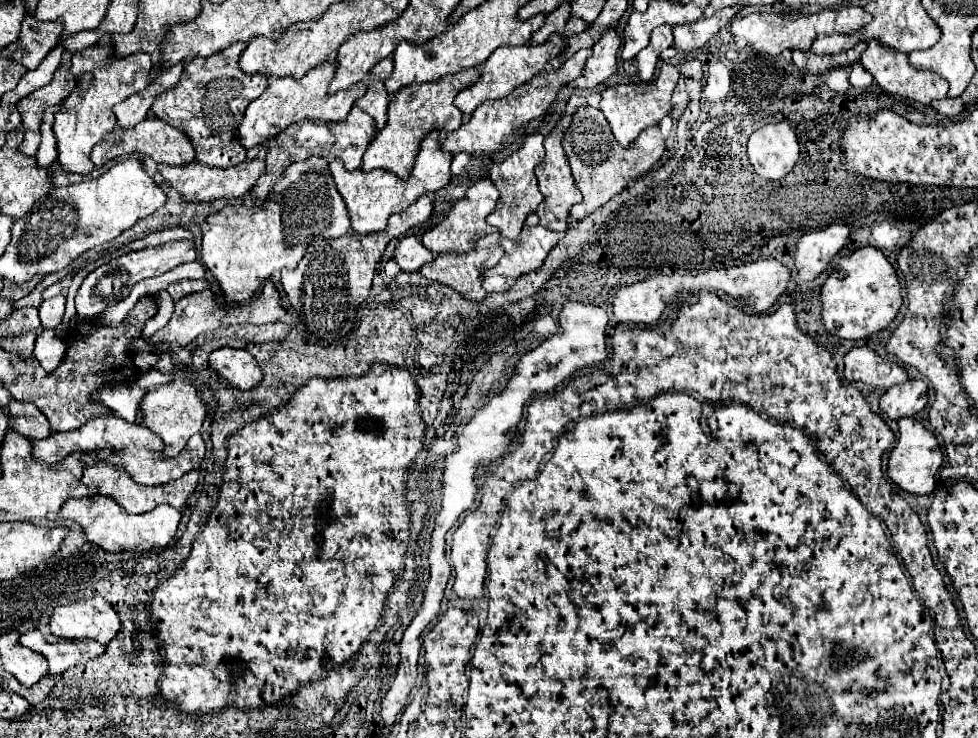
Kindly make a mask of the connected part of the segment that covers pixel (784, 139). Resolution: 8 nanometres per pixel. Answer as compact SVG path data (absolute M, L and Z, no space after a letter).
M787 123L763 125L751 133L747 153L759 177L769 181L783 179L799 159L797 135Z

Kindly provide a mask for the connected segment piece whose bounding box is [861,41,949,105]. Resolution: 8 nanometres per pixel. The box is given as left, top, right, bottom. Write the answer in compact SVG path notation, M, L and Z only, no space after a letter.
M869 41L865 53L861 55L861 65L865 67L865 71L869 71L875 79L875 83L889 95L899 95L899 97L907 97L913 99L917 103L929 105L933 99L943 99L947 95L947 81L935 73L929 71L917 71L909 65L907 55L901 53L889 53L889 49L881 49L881 45L877 45L877 41Z

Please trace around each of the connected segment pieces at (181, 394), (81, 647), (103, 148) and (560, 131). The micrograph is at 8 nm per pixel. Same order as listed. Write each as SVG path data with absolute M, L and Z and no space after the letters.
M175 377L167 385L149 389L139 401L139 411L143 413L143 425L163 439L163 443L165 443L163 455L167 455L167 457L177 457L181 453L181 449L187 445L189 437L201 429L201 423L207 415L207 407L201 401L201 397L197 395L197 389L183 377Z
M39 629L27 631L19 637L19 643L23 647L29 647L33 651L39 651L47 657L49 667L51 667L51 675L63 673L65 669L73 667L73 665L83 665L89 659L99 657L105 647L99 645L93 639L79 639L79 641L65 641L63 637L55 637L55 635L47 635L41 633Z
M147 117L145 121L141 121L141 125L135 125L133 129L113 129L111 133L107 133L91 151L91 161L95 163L95 169L101 169L109 159L119 157L121 153L145 153L147 157L151 157L155 163L165 163L165 165L187 165L193 161L193 147L189 145L187 137L167 125L157 121L155 117Z
M571 95L571 99L567 101L567 107L565 107L565 113L561 117L561 121L557 123L557 127L547 135L545 139L545 159L543 163L539 163L535 167L535 177L537 177L537 183L539 183L539 191L543 193L543 203L537 207L537 215L541 219L541 225L545 225L547 229L551 231L565 231L567 229L567 217L569 217L569 209L571 205L579 203L581 201L581 191L575 187L575 181L573 181L573 175L571 175L571 169L569 169L569 163L567 163L567 157L565 157L565 151L561 147L561 139L567 131L567 127L571 125L571 119L573 119L573 113L577 113L579 107L585 107L587 101L585 97L579 97L579 95Z

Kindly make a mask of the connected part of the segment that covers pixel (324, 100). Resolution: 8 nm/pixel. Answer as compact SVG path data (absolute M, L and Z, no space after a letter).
M327 61L313 71L309 71L301 81L293 79L273 79L265 93L257 97L243 115L243 121L235 133L235 141L241 143L241 147L251 149L257 145L263 145L265 141L273 139L277 133L287 129L291 123L305 121L305 119L317 119L317 121L343 121L347 113L353 107L353 101L359 99L367 85L361 81L361 85L353 85L353 89L345 89L341 93L329 95L327 85L333 79L333 61Z

